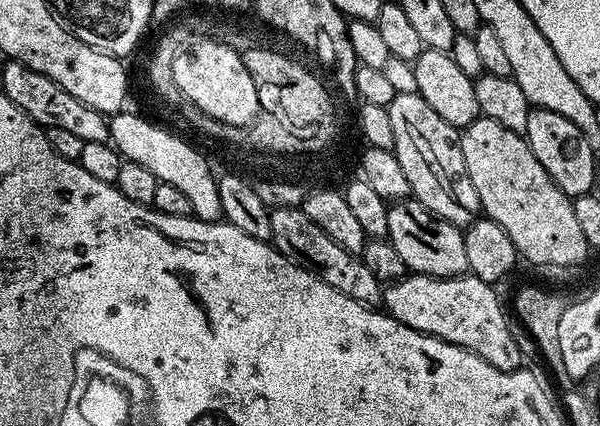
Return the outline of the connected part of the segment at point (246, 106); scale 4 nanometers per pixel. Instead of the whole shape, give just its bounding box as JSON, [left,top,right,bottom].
[173,38,260,127]

